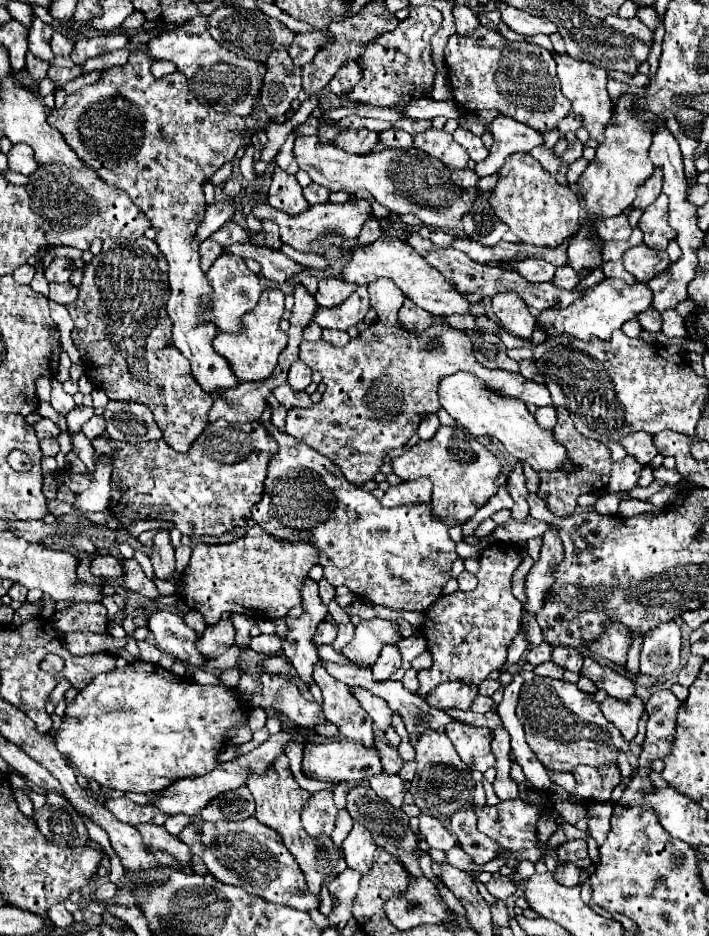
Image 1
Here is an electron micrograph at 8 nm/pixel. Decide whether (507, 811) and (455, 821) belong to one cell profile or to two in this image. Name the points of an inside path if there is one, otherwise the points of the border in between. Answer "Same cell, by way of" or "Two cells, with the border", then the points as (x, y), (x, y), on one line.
Two cells, with the border (472, 806), (477, 816), (478, 830), (482, 834), (489, 836), (494, 842), (497, 842), (501, 849)

